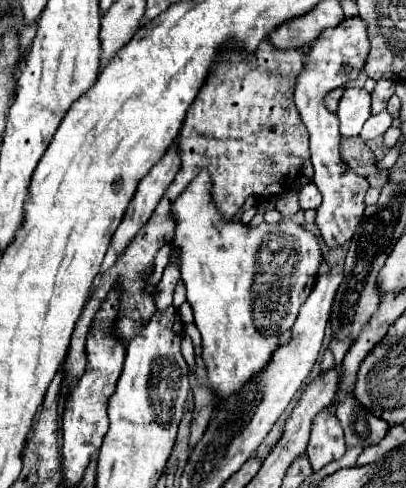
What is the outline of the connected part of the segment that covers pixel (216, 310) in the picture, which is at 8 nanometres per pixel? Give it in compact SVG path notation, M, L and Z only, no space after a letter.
M203 169L199 175L183 189L171 207L171 217L175 219L175 235L171 239L171 263L179 263L181 281L187 289L187 301L193 307L195 325L203 337L203 361L209 373L209 387L219 399L227 399L235 389L245 385L263 365L267 357L279 345L279 335L295 323L299 305L307 299L311 283L315 283L319 265L323 261L321 245L317 237L305 227L291 219L279 223L259 223L251 227L241 219L225 219L213 201L213 179Z

